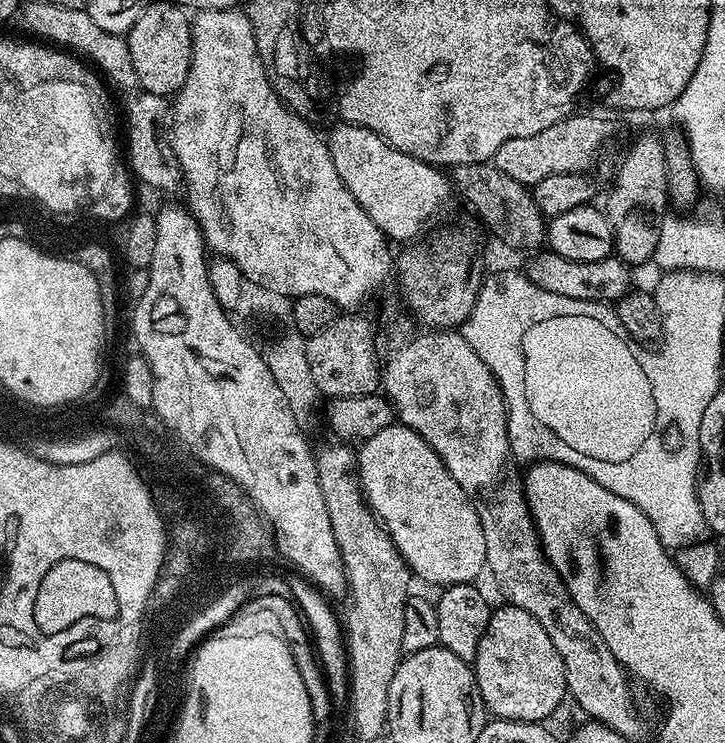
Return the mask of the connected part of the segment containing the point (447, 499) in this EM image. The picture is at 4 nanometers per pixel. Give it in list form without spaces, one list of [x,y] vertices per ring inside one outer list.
[[[394,422],[390,426],[386,426],[386,430],[378,430],[378,434],[374,434],[370,439],[363,441],[358,448],[358,475],[360,477],[360,490],[364,494],[364,499],[372,513],[376,515],[377,520],[384,525],[384,530],[394,542],[394,546],[402,554],[402,558],[408,564],[408,570],[412,573],[417,581],[425,580],[428,584],[440,584],[439,586],[447,586],[450,584],[471,584],[477,578],[476,575],[486,568],[486,538],[482,534],[482,522],[478,518],[478,514],[472,505],[472,499],[462,490],[462,486],[458,486],[458,482],[454,482],[454,478],[450,474],[450,470],[446,470],[446,466],[442,462],[442,458],[438,458],[438,454],[434,449],[425,442],[414,430],[410,430],[402,423]]]

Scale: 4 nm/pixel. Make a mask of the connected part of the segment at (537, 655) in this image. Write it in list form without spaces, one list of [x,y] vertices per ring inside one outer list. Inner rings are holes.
[[[497,607],[493,611],[486,626],[486,634],[482,634],[482,642],[478,642],[478,654],[474,661],[476,685],[484,699],[484,707],[493,717],[501,720],[547,721],[547,716],[566,700],[568,683],[562,658],[558,650],[554,650],[554,642],[550,642],[550,634],[542,630],[542,626],[533,616],[526,614],[526,610],[521,608],[503,607]]]

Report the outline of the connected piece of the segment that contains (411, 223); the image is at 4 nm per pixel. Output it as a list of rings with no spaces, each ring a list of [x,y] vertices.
[[[336,122],[332,133],[327,133],[326,143],[338,178],[342,178],[346,190],[354,194],[358,206],[366,210],[370,222],[374,222],[389,241],[415,241],[424,224],[430,223],[432,215],[447,202],[448,195],[453,195],[449,177],[445,173],[443,176],[439,167],[390,146],[376,132],[362,126]]]

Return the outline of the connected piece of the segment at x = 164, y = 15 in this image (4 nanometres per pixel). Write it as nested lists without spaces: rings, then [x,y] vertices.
[[[176,2],[149,3],[142,14],[138,14],[138,22],[134,22],[132,29],[126,33],[126,39],[130,46],[130,62],[134,62],[137,85],[150,94],[175,97],[190,74],[192,21],[189,13]]]

